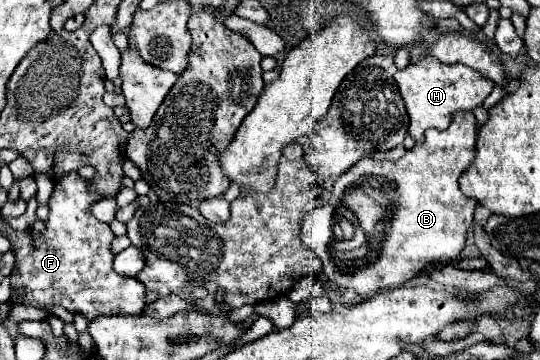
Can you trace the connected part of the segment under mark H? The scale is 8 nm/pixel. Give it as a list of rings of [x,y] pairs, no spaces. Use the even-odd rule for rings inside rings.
[[[431,54],[423,56],[419,62],[409,64],[401,72],[395,74],[395,82],[399,84],[399,92],[405,100],[405,108],[409,114],[409,134],[421,142],[423,132],[427,128],[447,128],[451,124],[451,116],[457,110],[475,110],[485,102],[485,98],[493,90],[493,82],[483,78],[481,72],[463,66],[463,64],[443,64]]]

